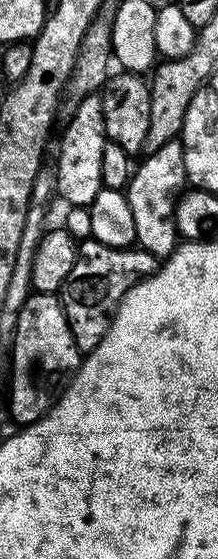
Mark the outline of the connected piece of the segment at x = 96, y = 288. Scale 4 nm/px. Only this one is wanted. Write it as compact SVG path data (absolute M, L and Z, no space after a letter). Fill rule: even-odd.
M93 238L83 239L79 243L78 259L73 264L72 272L68 272L68 280L60 291L68 328L79 352L95 350L102 343L102 338L114 323L114 315L118 313L122 297L136 283L150 277L155 269L154 255L141 248L109 247Z

